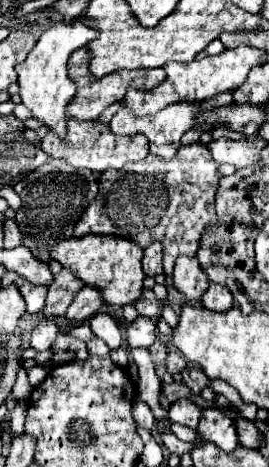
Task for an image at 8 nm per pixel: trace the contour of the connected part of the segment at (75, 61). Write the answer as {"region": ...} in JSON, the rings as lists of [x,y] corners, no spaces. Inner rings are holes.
{"region":[[[80,48],[76,52],[72,52],[70,60],[68,60],[68,76],[70,80],[74,80],[74,84],[78,86],[74,100],[66,106],[66,116],[74,116],[80,120],[96,120],[102,110],[114,102],[120,102],[122,96],[126,94],[128,88],[136,88],[136,90],[152,90],[154,86],[158,86],[160,82],[164,82],[166,72],[162,68],[152,68],[152,70],[118,70],[110,76],[104,78],[94,78],[88,72],[88,50]]]}

